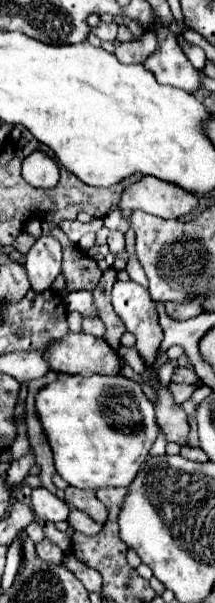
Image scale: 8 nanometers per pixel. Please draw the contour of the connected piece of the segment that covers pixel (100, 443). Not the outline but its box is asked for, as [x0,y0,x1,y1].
[35,375,159,489]

